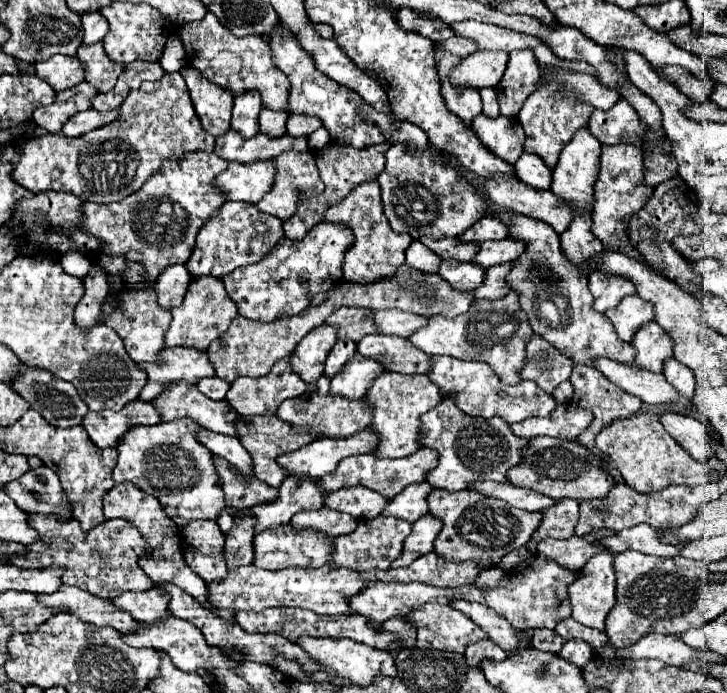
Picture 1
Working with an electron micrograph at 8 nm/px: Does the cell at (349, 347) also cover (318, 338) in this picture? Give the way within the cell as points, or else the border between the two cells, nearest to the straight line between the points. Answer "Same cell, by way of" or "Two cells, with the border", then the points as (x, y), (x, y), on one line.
Two cells, with the border (324, 374), (325, 361), (327, 360), (327, 357), (329, 356), (331, 349), (333, 349), (335, 343), (337, 343), (338, 340)

